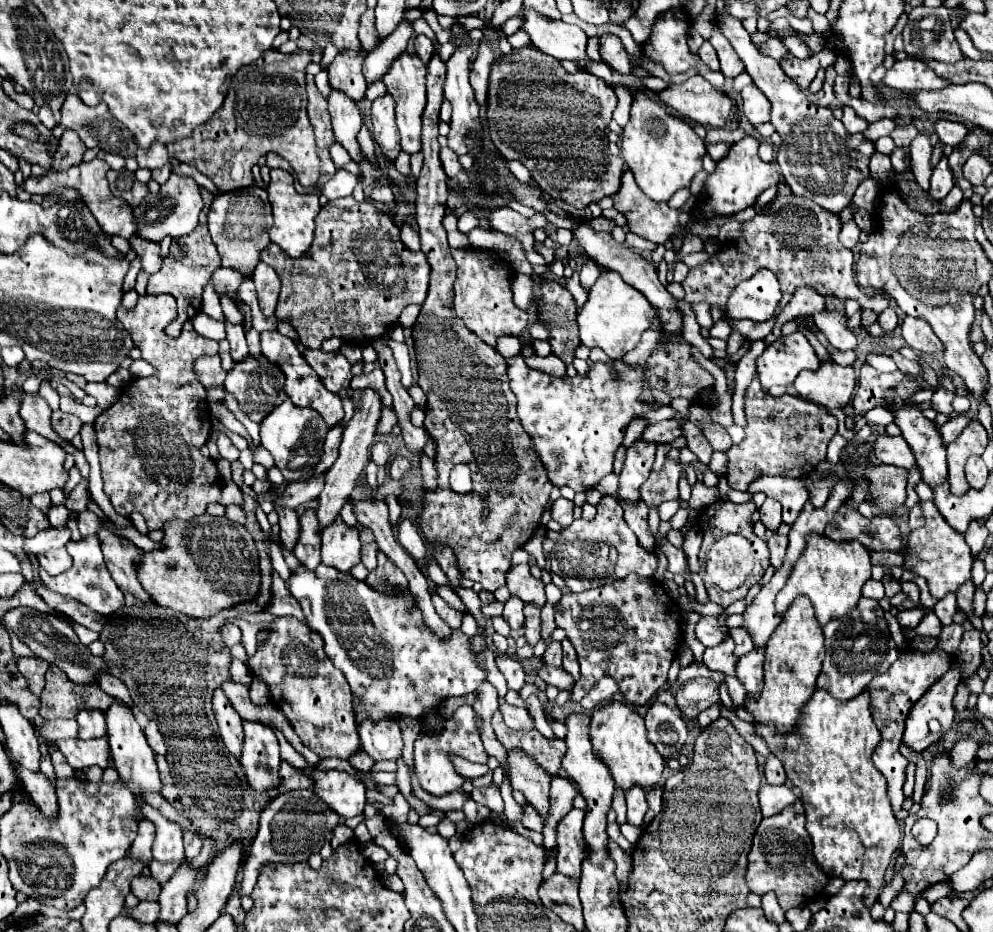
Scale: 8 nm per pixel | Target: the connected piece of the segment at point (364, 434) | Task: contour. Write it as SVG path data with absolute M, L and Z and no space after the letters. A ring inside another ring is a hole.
M365 387L363 393L361 393L359 409L355 409L355 415L343 427L343 439L341 439L341 445L339 445L339 457L331 465L331 469L325 473L325 487L319 493L319 507L315 511L317 519L319 519L319 529L329 527L331 521L335 521L339 517L341 507L351 497L351 491L355 489L357 479L365 471L365 467L369 463L369 457L371 457L371 445L375 441L375 431L377 431L379 417L381 417L381 395L377 391Z

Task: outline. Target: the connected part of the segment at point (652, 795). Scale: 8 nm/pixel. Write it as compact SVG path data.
M655 787L655 789L649 789L649 791L647 791L649 811L645 813L645 821L643 821L643 825L645 825L645 827L647 827L647 825L653 821L653 817L661 811L661 793L663 793L663 789L661 789L661 787Z

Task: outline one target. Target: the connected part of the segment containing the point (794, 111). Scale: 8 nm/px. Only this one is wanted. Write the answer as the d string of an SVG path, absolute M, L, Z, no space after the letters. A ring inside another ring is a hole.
M725 11L725 17L727 17L727 21L723 21L723 25L721 25L723 35L731 41L733 49L739 53L741 61L745 63L745 71L751 75L753 83L755 83L755 85L763 91L763 95L771 101L771 125L773 125L775 131L781 135L781 145L779 145L779 151L777 151L777 165L779 165L779 169L781 169L781 177L787 181L787 185L789 185L789 189L793 191L793 195L799 195L799 197L801 197L801 189L805 189L805 197L807 197L807 193L813 195L813 199L815 199L817 205L821 205L823 209L827 209L827 211L839 215L845 207L849 207L851 197L855 195L859 183L869 177L869 159L871 159L871 155L875 153L875 145L873 145L871 141L867 141L867 139L863 137L863 133L849 133L849 131L843 127L843 123L833 117L833 113L831 113L829 107L821 107L821 105L811 103L811 101L803 95L803 91L783 73L783 69L779 67L779 61L775 61L775 59L771 59L771 57L763 57L763 55L759 53L759 49L751 43L749 33L743 29L741 21L735 21L727 11ZM807 151L831 151L831 155L825 155L825 153L811 155L811 157L815 157L817 161L813 161L813 159L809 161L809 159L807 159ZM807 163L821 163L821 167L817 167L813 173L807 175Z

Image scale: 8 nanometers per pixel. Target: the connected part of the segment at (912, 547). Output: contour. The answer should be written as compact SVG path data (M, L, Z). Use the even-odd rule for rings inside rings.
M919 501L923 517L925 517L925 525L917 531L911 531L911 535L907 537L907 557L903 563L905 571L911 571L913 575L919 575L927 581L929 585L929 593L937 599L945 597L945 593L949 591L957 591L959 585L963 585L969 577L971 577L971 565L973 565L973 557L969 553L969 545L965 543L965 535L957 533L955 529L951 529L947 525L947 521L943 521L941 513L935 509L933 501Z

